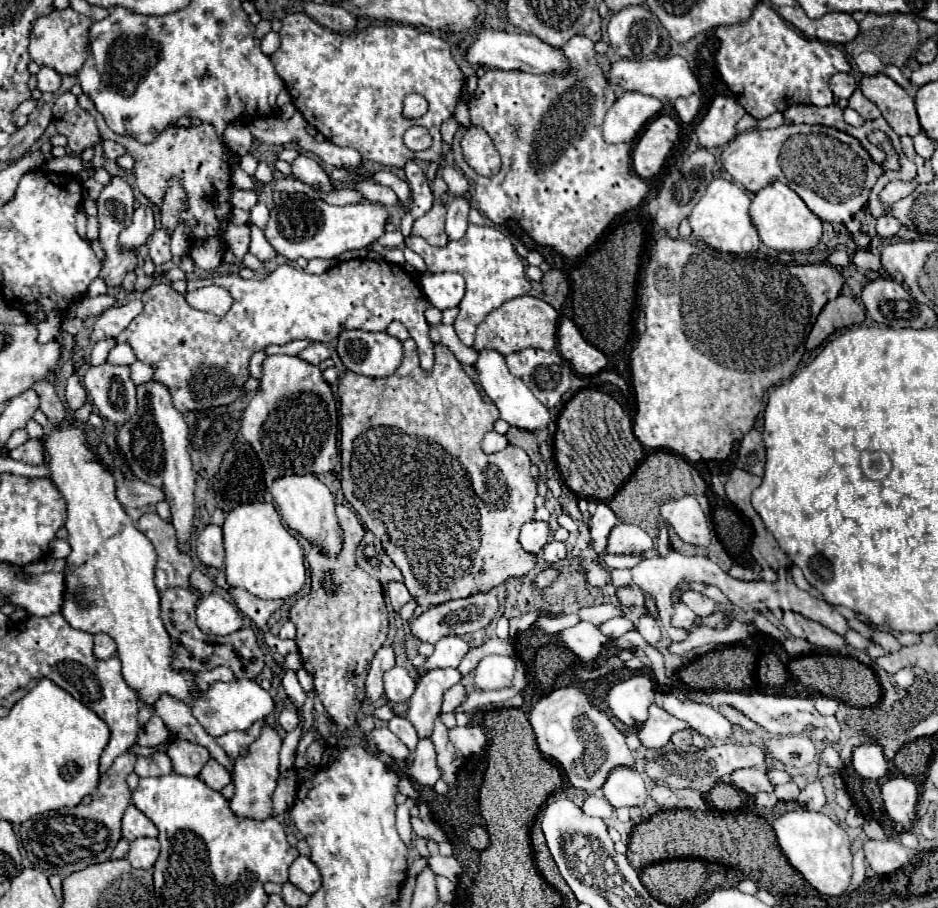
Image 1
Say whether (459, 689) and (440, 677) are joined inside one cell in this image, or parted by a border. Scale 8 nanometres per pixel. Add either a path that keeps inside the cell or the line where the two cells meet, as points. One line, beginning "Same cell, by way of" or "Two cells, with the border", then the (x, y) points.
Two cells, with the border (440, 713), (440, 709), (443, 703), (443, 696), (445, 695), (445, 692), (449, 690), (451, 686), (454, 686), (455, 684), (461, 682)

